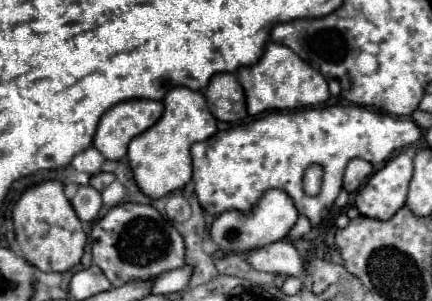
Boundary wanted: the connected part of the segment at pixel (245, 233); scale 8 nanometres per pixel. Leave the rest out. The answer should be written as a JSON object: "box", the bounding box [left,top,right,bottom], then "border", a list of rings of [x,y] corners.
{"box":[210,189,298,257],"border":[[[270,189],[262,195],[258,205],[250,213],[226,211],[218,215],[210,227],[210,239],[214,241],[214,245],[218,245],[218,251],[222,251],[222,257],[236,253],[236,251],[244,253],[256,247],[266,247],[268,243],[274,243],[276,239],[284,239],[290,227],[296,223],[296,219],[298,219],[298,213],[290,197],[284,191]]]}

